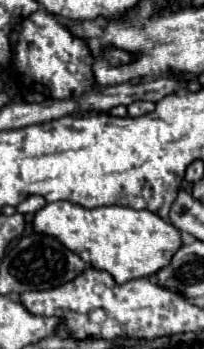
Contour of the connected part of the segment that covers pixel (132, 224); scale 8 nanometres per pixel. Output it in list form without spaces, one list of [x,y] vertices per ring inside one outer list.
[[[69,201],[47,203],[35,213],[33,229],[35,233],[55,235],[55,239],[65,247],[71,247],[71,251],[75,251],[85,263],[99,271],[107,271],[117,283],[157,273],[181,247],[179,229],[165,223],[159,215],[119,205],[83,209]]]

